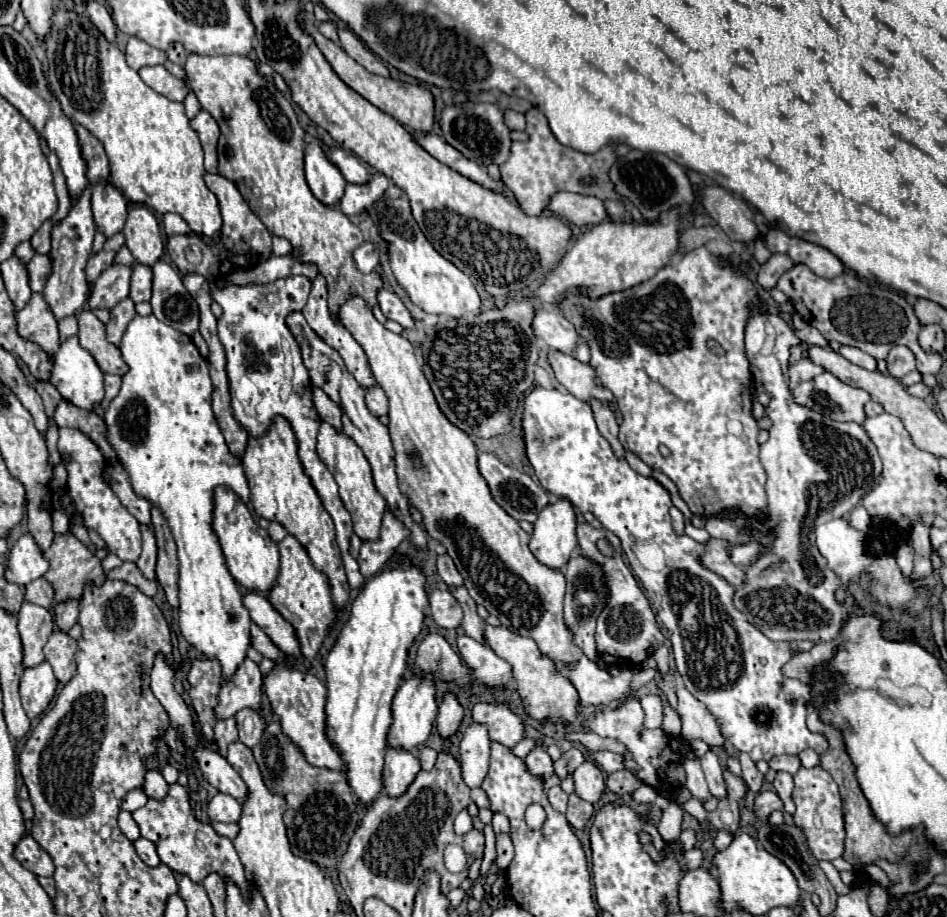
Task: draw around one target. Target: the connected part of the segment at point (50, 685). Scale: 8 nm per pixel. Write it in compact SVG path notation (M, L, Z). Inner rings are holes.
M42 662L36 668L24 670L20 678L20 696L22 696L22 706L28 718L40 716L50 706L57 686L58 682L48 662Z

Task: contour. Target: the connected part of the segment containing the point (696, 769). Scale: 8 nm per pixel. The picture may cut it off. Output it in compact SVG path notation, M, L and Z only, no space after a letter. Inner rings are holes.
M692 754L692 758L688 758L688 762L682 762L684 770L686 770L686 788L692 792L692 796L696 800L700 800L702 804L712 798L710 790L708 790L708 784L706 784L706 778L704 778L704 772L700 768L700 760L696 754Z

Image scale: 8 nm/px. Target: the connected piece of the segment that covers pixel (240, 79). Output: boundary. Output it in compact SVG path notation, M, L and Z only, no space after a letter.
M190 54L186 60L186 76L190 80L190 88L196 94L198 102L220 126L218 138L218 174L234 182L252 208L252 212L264 222L264 226L274 234L286 238L294 252L292 258L302 264L314 264L318 274L326 278L328 288L328 310L334 318L338 318L338 310L344 302L354 296L366 300L368 306L376 304L376 290L382 288L382 280L376 272L360 274L352 262L352 250L364 242L362 232L354 226L338 208L328 208L320 204L306 180L304 180L304 130L296 120L296 112L290 102L276 90L272 80L266 80L258 74L258 68L246 56L200 56Z

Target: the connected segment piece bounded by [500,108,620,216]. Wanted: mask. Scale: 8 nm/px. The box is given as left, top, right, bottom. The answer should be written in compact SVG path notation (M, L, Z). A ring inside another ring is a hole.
M530 108L526 112L526 132L530 136L528 142L514 142L508 162L504 162L504 166L500 166L502 182L516 196L516 200L520 202L520 206L526 214L538 216L540 212L544 212L546 206L550 204L550 198L560 190L588 194L588 196L596 196L600 200L620 198L620 194L616 192L614 184L608 178L610 166L616 162L614 146L604 146L602 150L598 150L594 154L582 154L578 150L562 146L556 140L556 136L552 134L548 120L544 118L544 114L538 108ZM586 176L592 176L594 184L586 186L584 184Z

